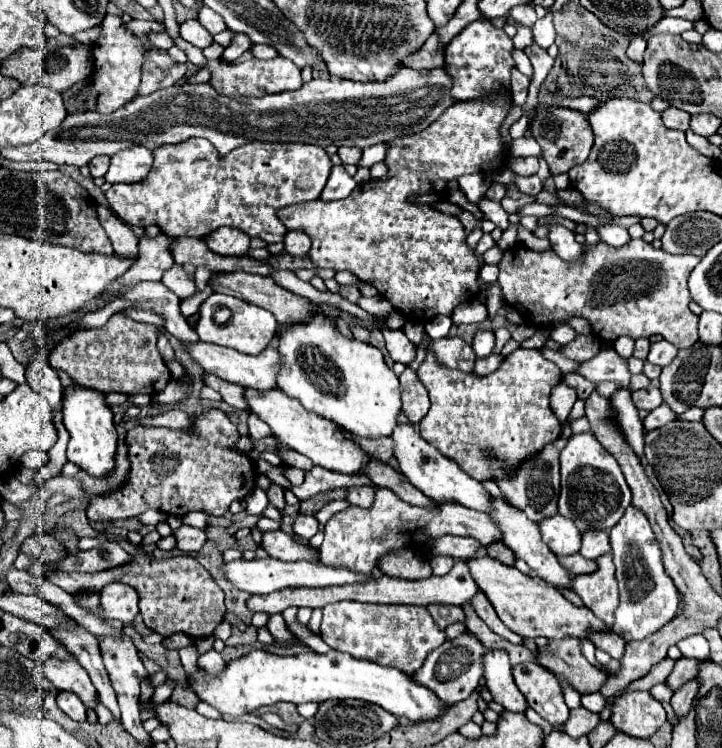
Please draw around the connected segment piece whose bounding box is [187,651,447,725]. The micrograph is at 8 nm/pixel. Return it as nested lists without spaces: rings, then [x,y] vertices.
[[[251,651],[249,655],[227,663],[225,671],[219,675],[209,675],[197,669],[189,679],[189,689],[199,695],[201,701],[213,705],[219,713],[233,719],[253,713],[261,705],[273,705],[279,701],[289,703],[323,703],[327,699],[361,699],[375,705],[381,705],[385,711],[405,717],[411,725],[423,721],[435,721],[445,711],[447,705],[441,703],[433,691],[419,685],[411,675],[395,669],[383,667],[375,661],[355,659],[341,651],[319,653],[301,653],[293,657],[271,655],[267,651]]]

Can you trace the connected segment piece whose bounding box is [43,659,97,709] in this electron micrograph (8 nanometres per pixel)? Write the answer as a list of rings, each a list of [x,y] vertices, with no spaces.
[[[51,659],[51,663],[45,663],[45,673],[49,681],[59,689],[59,691],[71,691],[75,693],[85,707],[95,707],[97,705],[97,691],[87,675],[87,671],[73,661],[57,661]]]

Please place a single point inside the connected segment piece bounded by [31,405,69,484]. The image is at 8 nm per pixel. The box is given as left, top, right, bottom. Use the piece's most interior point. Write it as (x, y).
(57, 455)

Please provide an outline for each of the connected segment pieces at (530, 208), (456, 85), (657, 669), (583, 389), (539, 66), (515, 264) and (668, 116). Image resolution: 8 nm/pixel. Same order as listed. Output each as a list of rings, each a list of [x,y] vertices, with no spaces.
[[[537,202],[525,205],[518,212],[518,216],[520,218],[524,216],[535,216],[537,218],[540,218],[540,217],[549,216],[552,214],[553,214],[553,210],[550,205],[537,203]]]
[[[477,19],[449,47],[445,49],[445,73],[453,79],[451,97],[453,101],[477,101],[495,97],[501,91],[511,95],[511,71],[515,69],[515,61],[511,57],[513,41],[507,37],[503,29],[497,29],[487,19]]]
[[[666,657],[653,666],[645,677],[631,683],[623,693],[628,693],[629,691],[649,691],[654,685],[665,682],[674,664],[675,661],[673,659]]]
[[[569,373],[569,375],[565,375],[563,377],[571,387],[575,387],[575,391],[577,393],[577,397],[579,399],[587,399],[587,395],[591,395],[593,391],[595,391],[595,383],[591,383],[591,381],[587,381],[587,379],[583,379],[581,375],[575,375],[575,373]]]
[[[531,45],[525,49],[525,55],[531,59],[531,65],[535,69],[535,75],[533,75],[533,81],[529,85],[529,97],[527,97],[527,103],[525,103],[525,115],[529,117],[529,123],[531,123],[531,115],[533,115],[533,109],[537,107],[537,93],[539,93],[539,87],[541,83],[545,81],[547,73],[551,71],[553,67],[553,57],[547,55],[545,49],[541,49],[539,45]]]
[[[631,239],[627,245],[615,249],[605,243],[597,245],[583,245],[583,257],[577,261],[559,259],[553,251],[531,251],[521,245],[511,247],[505,251],[499,263],[499,279],[497,283],[503,289],[505,303],[515,307],[523,313],[535,327],[551,327],[551,323],[565,323],[571,317],[587,319],[591,325],[593,335],[603,343],[613,343],[615,339],[627,335],[631,339],[661,335],[665,341],[673,343],[677,349],[693,347],[699,341],[697,335],[697,321],[699,317],[689,309],[689,289],[687,279],[691,271],[697,267],[701,257],[693,255],[671,255],[663,249],[655,249],[653,245],[645,243],[643,239]]]
[[[667,107],[663,113],[663,123],[667,129],[679,129],[679,131],[687,131],[689,129],[689,113],[677,109],[677,107]]]

